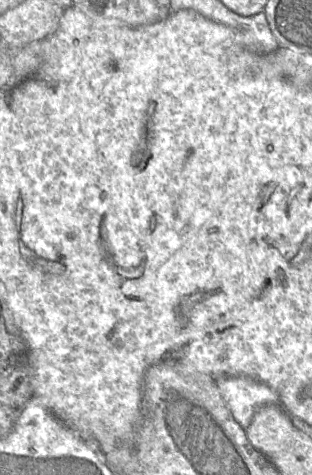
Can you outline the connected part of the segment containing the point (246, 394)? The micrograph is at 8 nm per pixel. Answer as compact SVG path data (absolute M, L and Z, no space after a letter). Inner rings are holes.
M230 376L221 377L215 381L234 419L245 430L261 407L275 405L284 409L276 392L256 379Z

